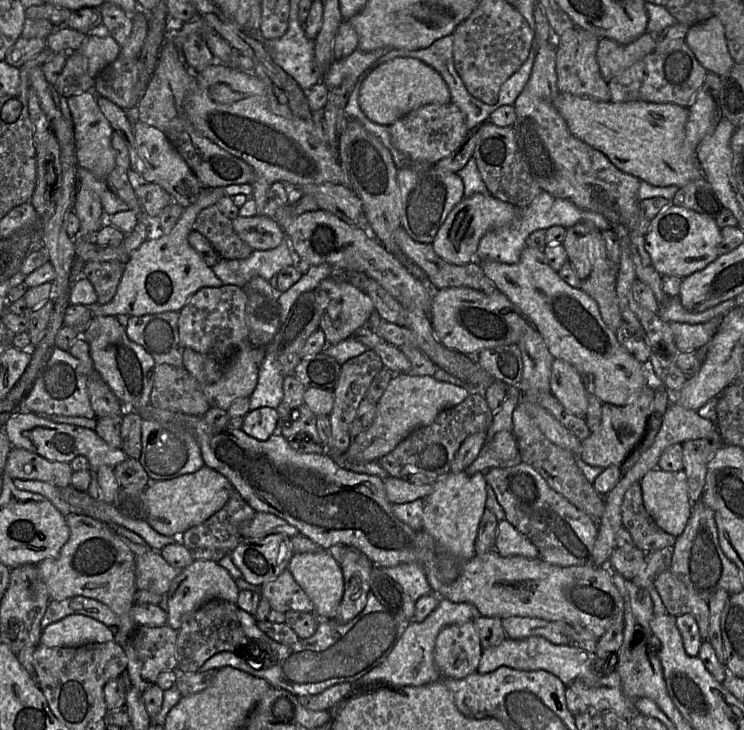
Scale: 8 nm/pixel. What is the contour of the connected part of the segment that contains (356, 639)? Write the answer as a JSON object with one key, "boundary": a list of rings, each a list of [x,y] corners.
{"boundary":[[[370,590],[365,608],[347,623],[334,619],[321,619],[316,632],[309,638],[299,639],[294,644],[281,644],[268,637],[257,626],[257,620],[239,608],[237,616],[245,635],[251,643],[242,649],[251,648],[252,662],[245,662],[244,656],[224,651],[209,658],[198,670],[205,672],[226,666],[244,671],[266,680],[271,687],[284,689],[295,696],[316,695],[342,682],[356,683],[362,676],[386,660],[411,619],[384,606]]]}

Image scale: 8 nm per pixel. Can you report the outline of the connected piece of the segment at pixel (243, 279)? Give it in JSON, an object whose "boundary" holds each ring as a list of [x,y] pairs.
{"boundary":[[[288,238],[270,250],[253,250],[245,259],[225,260],[220,258],[212,266],[215,275],[224,283],[244,288],[254,277],[270,280],[285,267],[293,265],[295,253]]]}

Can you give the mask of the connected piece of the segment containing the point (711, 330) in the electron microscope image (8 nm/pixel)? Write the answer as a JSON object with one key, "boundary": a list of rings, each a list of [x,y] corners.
{"boundary":[[[715,318],[704,324],[669,323],[679,352],[693,352],[711,342],[722,318]]]}

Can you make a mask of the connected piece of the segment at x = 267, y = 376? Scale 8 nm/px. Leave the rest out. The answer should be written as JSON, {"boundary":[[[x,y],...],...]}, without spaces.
{"boundary":[[[266,353],[259,367],[257,384],[249,397],[250,411],[260,407],[277,409],[283,399],[283,380],[279,363],[272,354]]]}

